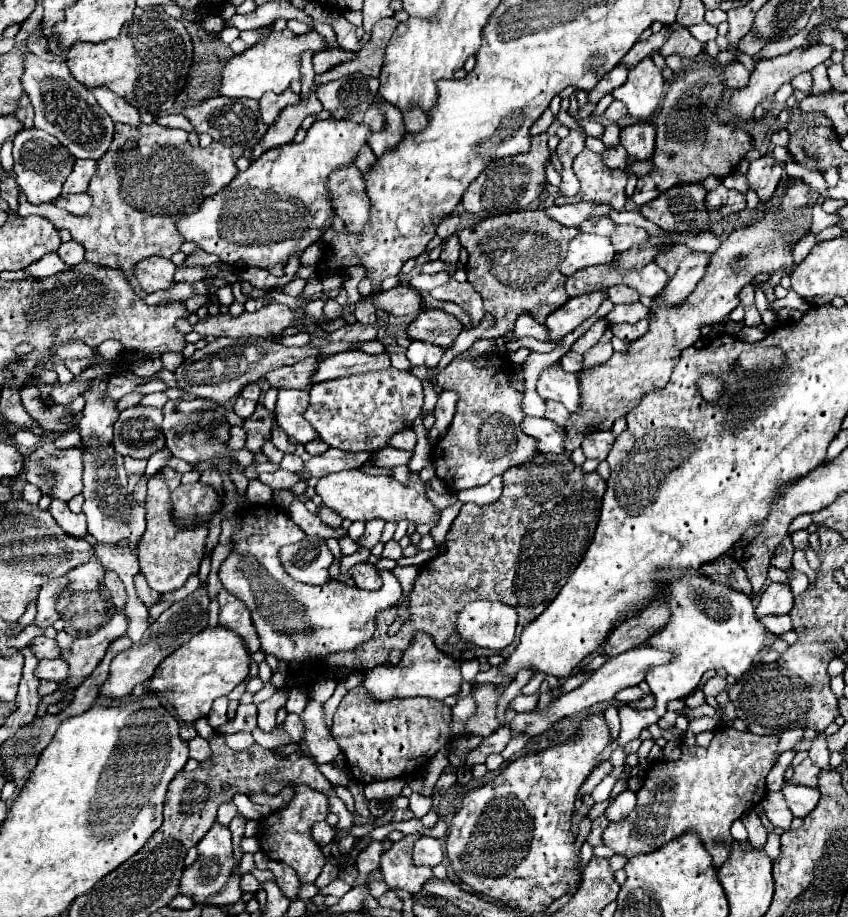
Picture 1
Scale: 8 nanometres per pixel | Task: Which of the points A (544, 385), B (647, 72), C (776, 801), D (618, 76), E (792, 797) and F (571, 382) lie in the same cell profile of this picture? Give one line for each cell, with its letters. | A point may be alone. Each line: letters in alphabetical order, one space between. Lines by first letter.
A F
B
C
D
E

